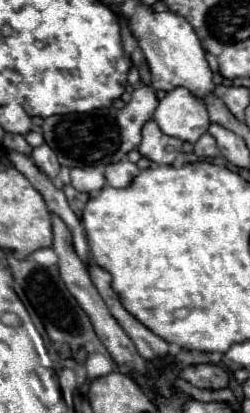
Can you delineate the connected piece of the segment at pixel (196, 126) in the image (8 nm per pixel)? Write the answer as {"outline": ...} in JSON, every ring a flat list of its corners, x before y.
{"outline":[[176,87,166,93,154,111,154,121,166,135,196,143,210,127,204,103,188,89]]}

